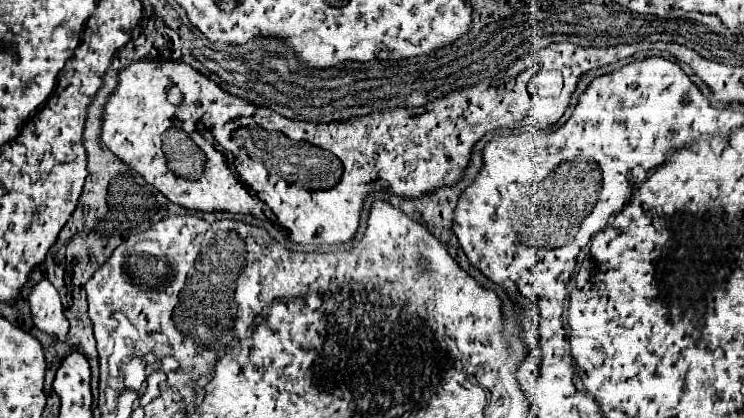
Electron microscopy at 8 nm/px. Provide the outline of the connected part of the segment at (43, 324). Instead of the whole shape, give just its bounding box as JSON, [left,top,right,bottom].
[30,279,68,341]

